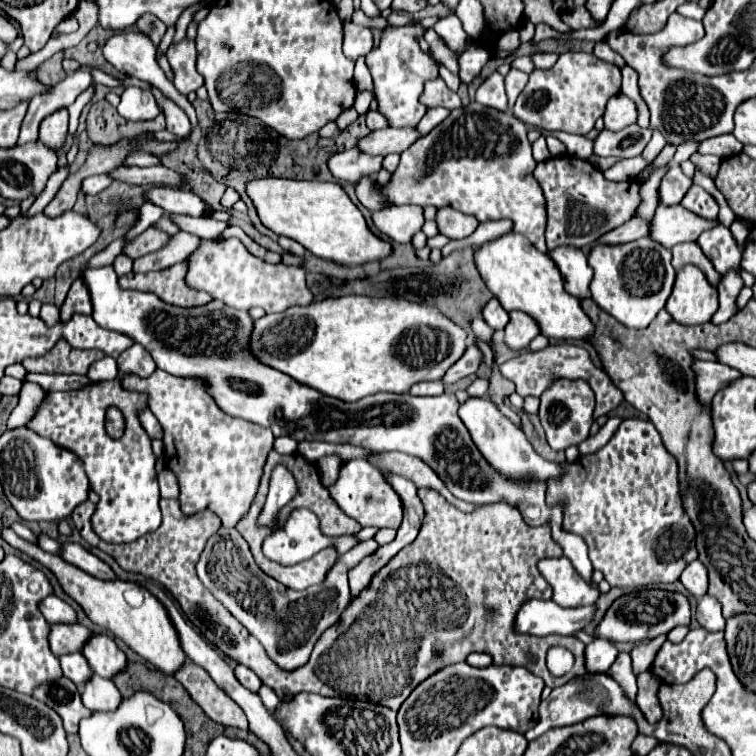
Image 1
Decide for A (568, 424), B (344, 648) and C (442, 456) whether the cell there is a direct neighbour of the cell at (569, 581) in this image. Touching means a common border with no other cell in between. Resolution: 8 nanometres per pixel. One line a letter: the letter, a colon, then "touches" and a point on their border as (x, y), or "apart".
A: apart
B: touches (543, 575)
C: touches (576, 570)

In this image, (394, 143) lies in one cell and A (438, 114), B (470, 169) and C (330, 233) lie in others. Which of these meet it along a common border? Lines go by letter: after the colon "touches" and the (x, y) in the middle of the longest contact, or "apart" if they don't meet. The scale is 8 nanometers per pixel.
A: touches (417, 131)
B: touches (410, 144)
C: apart

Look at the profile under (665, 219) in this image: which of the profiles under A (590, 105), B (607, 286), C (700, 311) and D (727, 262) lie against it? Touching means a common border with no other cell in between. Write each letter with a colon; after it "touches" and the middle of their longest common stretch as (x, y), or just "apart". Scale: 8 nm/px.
A: apart
B: touches (659, 243)
C: apart
D: touches (706, 230)

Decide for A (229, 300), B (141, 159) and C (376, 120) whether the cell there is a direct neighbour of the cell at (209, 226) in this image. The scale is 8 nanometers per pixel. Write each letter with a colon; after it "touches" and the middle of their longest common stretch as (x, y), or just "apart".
A: touches (210, 238)
B: apart
C: apart

